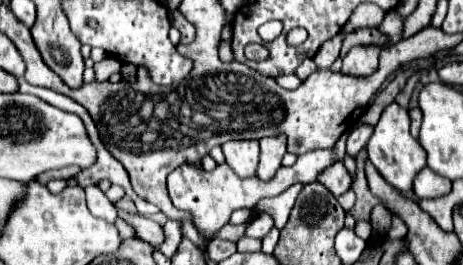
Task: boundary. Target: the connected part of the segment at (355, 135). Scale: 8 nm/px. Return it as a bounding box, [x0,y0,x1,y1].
[346,124,374,158]

